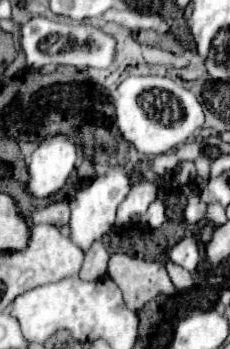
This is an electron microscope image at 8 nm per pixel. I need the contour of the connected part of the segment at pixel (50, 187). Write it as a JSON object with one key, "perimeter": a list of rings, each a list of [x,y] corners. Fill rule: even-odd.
{"perimeter":[[[58,134],[44,140],[30,158],[26,194],[32,198],[48,198],[56,194],[68,180],[76,162],[76,144]]]}

